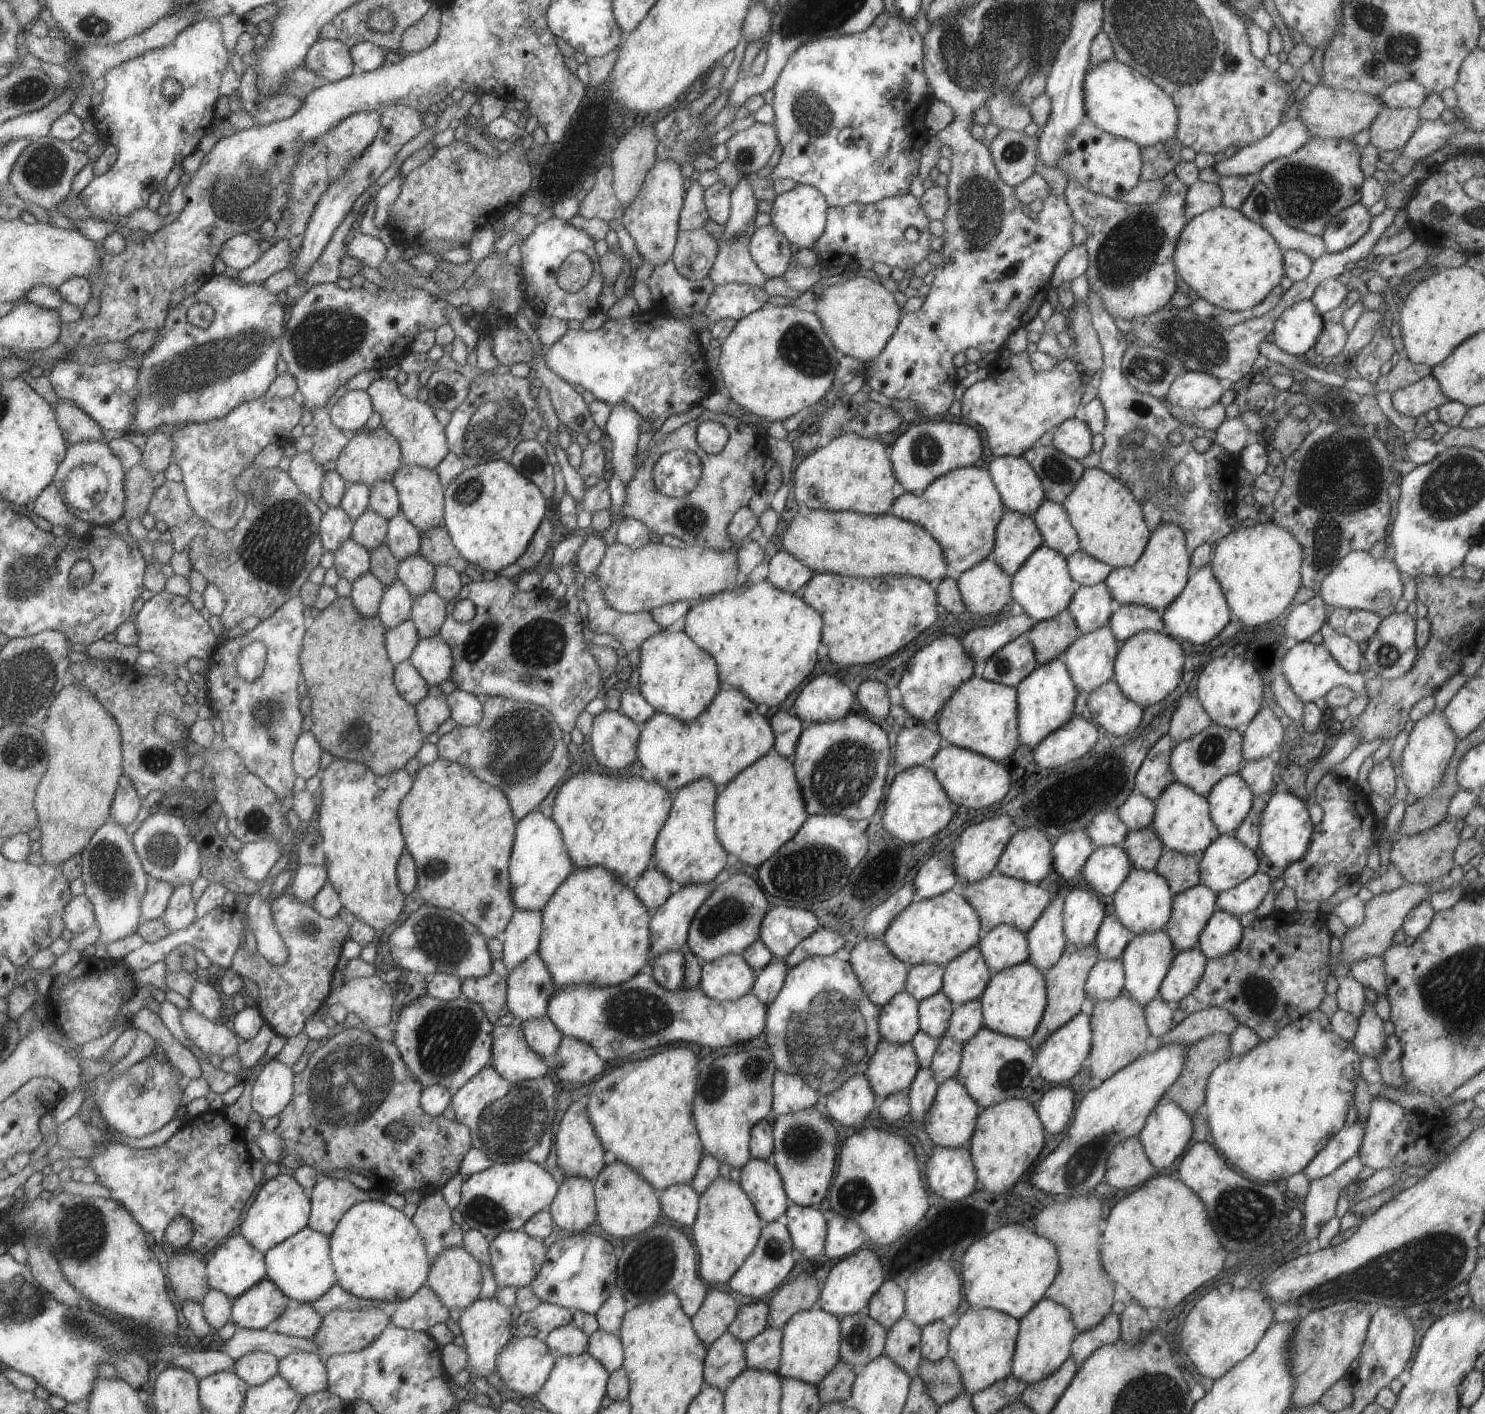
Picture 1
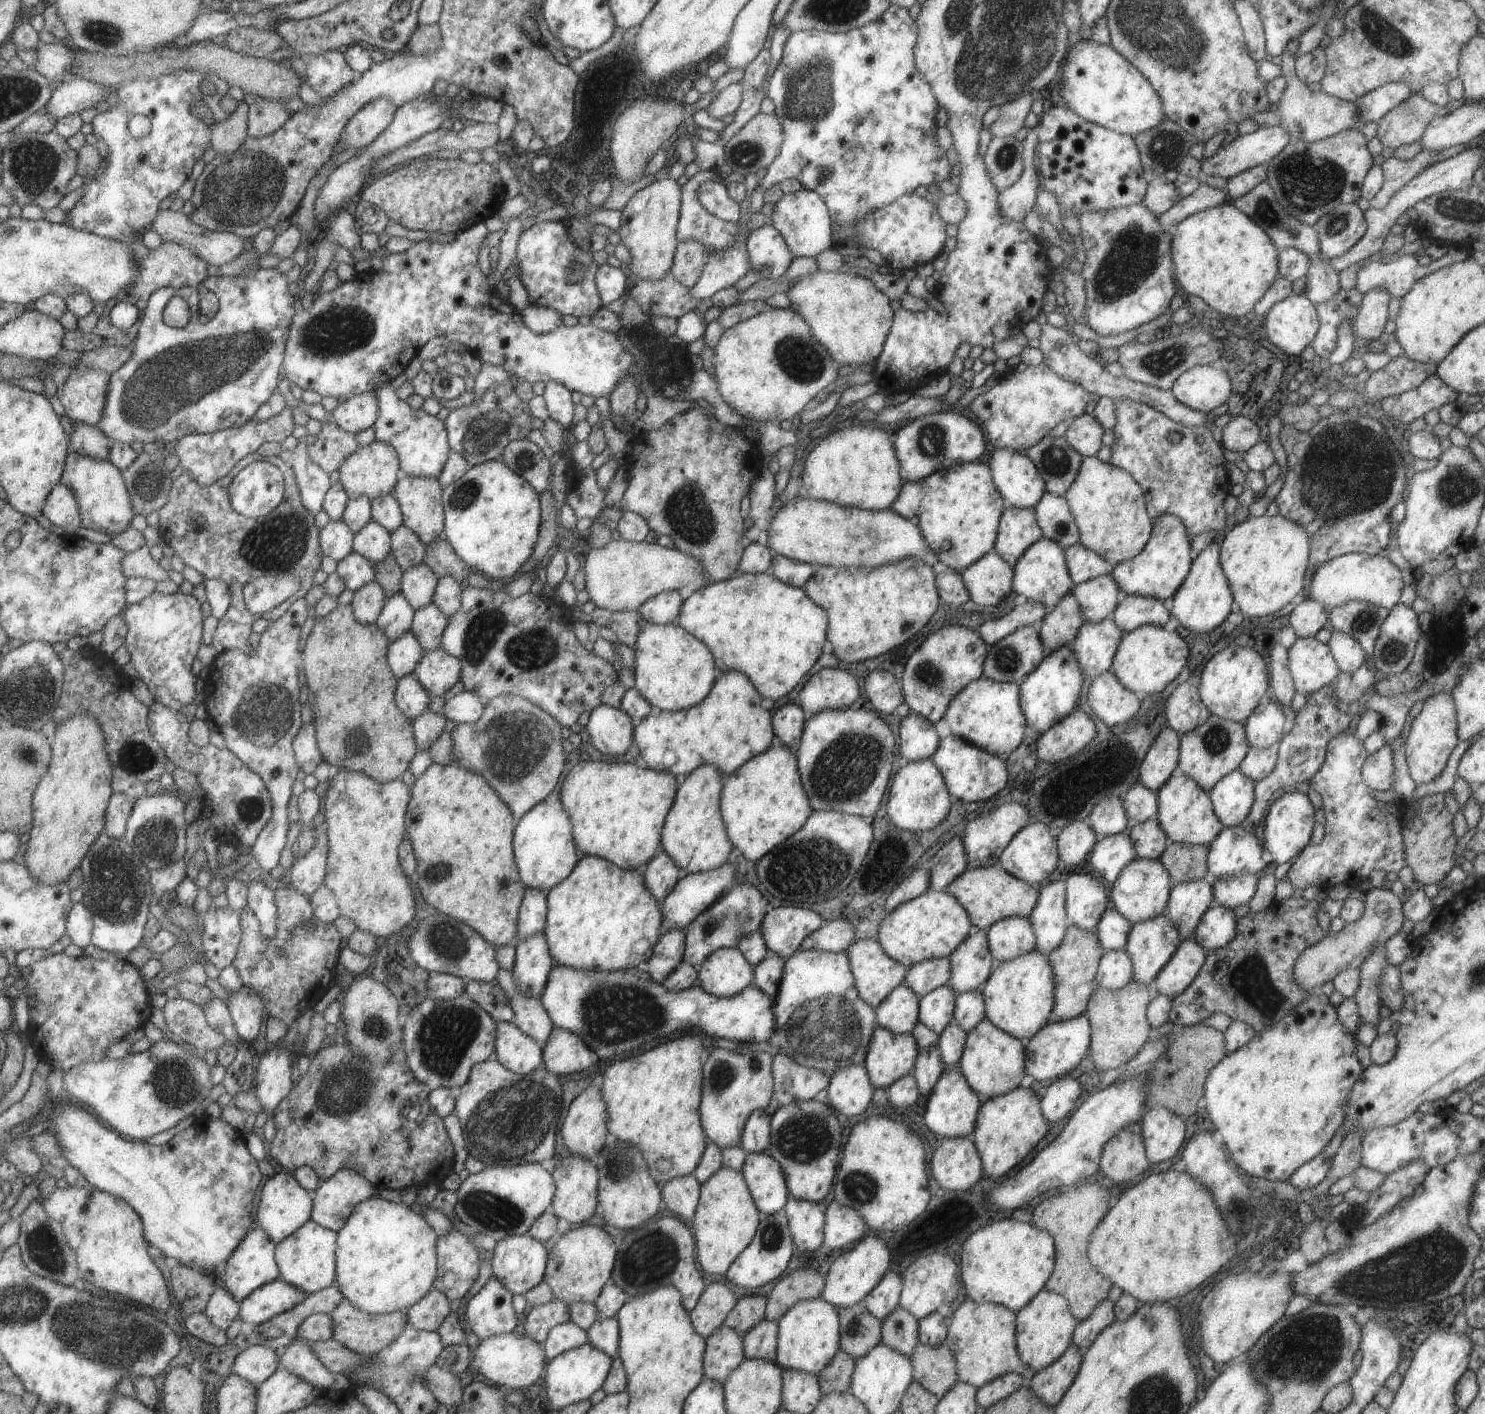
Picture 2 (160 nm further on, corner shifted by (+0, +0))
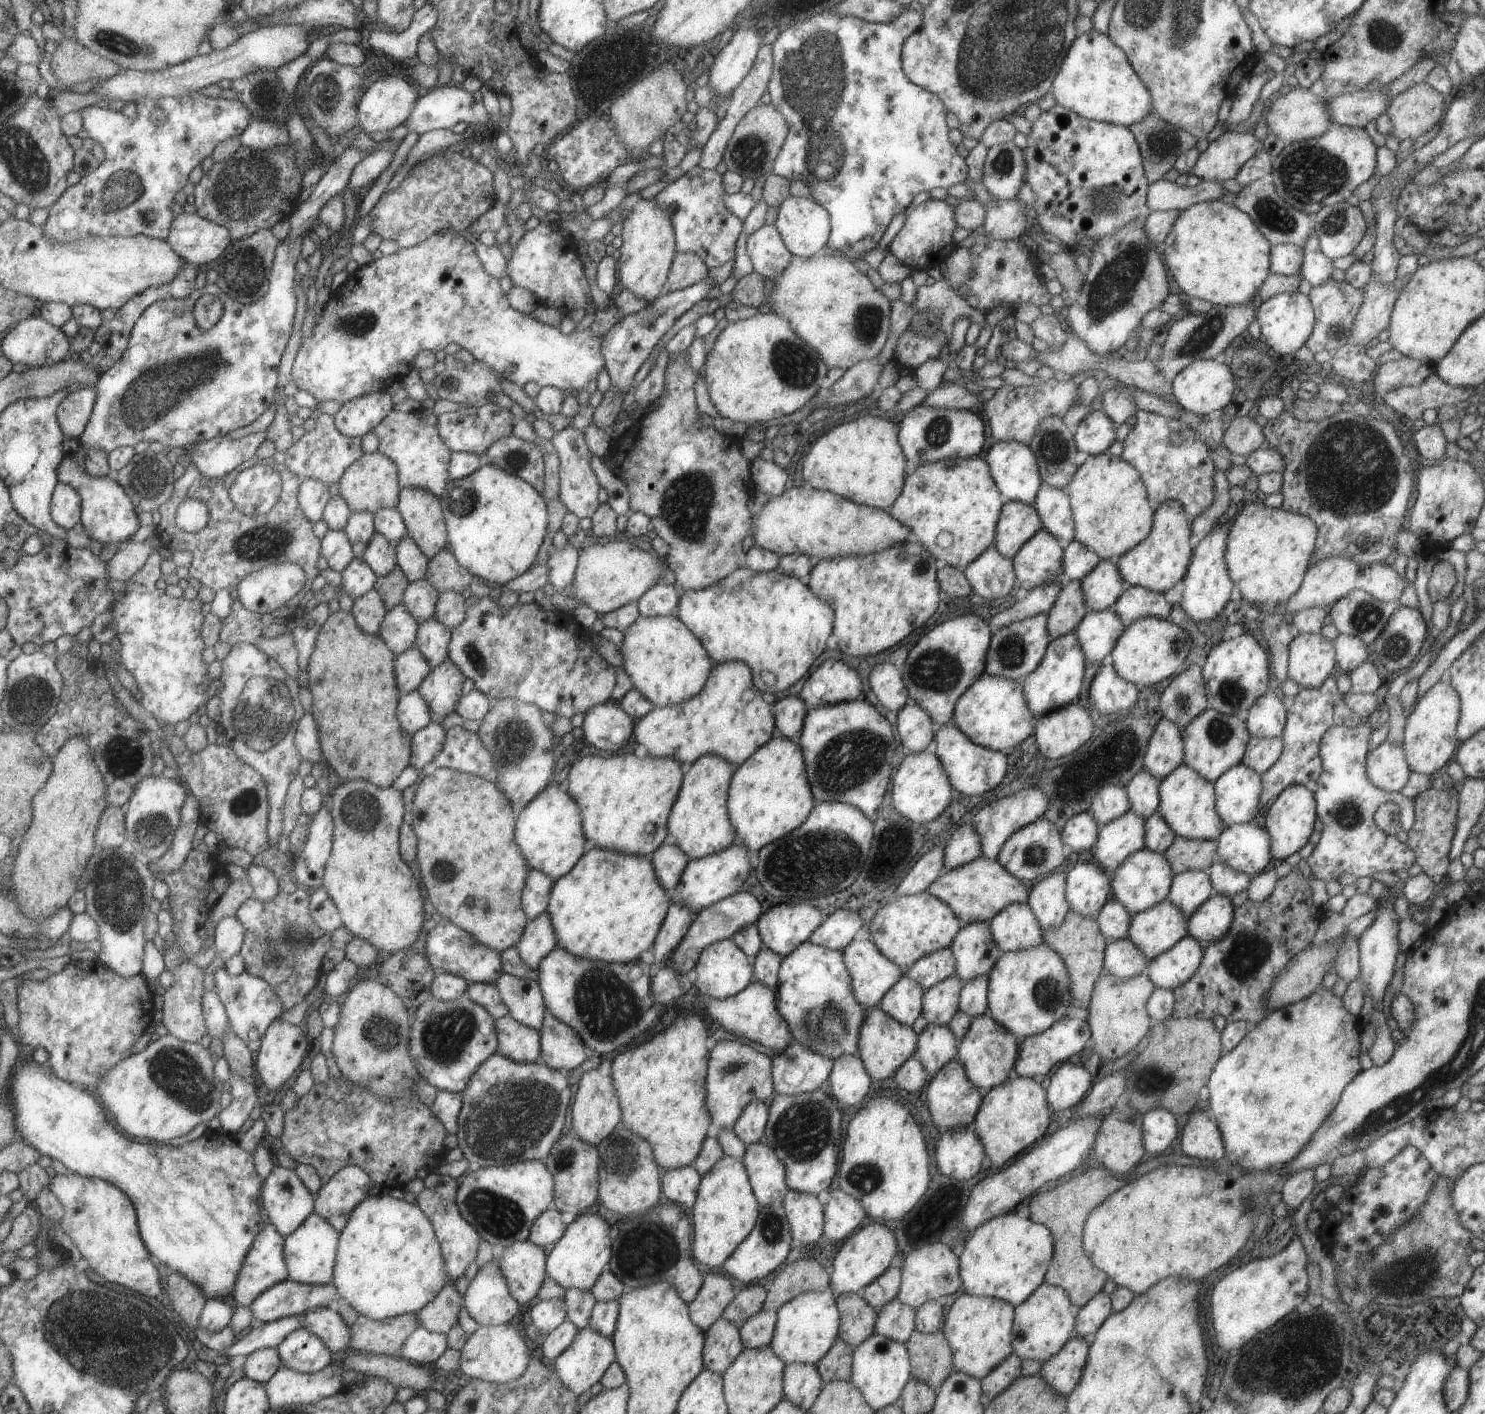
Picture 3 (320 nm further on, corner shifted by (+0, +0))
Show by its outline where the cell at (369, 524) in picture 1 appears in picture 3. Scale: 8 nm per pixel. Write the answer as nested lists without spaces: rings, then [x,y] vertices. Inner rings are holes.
[[[375,531],[371,534],[367,546],[363,548],[361,559],[377,576],[387,576],[396,566],[395,547],[385,536]]]

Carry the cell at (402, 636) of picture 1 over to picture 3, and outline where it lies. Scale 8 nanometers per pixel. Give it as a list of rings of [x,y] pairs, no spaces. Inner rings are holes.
[[[415,646],[407,648],[401,654],[394,655],[393,668],[397,690],[401,695],[416,690],[430,670],[425,658]]]

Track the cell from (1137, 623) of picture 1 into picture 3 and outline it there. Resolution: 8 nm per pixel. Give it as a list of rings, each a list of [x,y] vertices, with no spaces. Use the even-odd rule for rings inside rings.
[[[1126,586],[1126,590],[1113,606],[1113,614],[1121,620],[1123,627],[1144,617],[1169,620],[1171,608],[1163,593],[1149,591],[1139,586]]]

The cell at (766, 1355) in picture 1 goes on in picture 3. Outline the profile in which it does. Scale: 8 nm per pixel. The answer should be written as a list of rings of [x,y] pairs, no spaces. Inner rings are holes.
[[[758,1310],[746,1318],[738,1328],[743,1348],[752,1349],[767,1346],[773,1334],[775,1321],[775,1311]]]

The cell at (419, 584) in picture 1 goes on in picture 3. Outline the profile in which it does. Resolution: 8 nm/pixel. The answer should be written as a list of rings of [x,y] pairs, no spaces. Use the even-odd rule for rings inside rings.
[[[426,579],[408,582],[402,596],[403,606],[418,623],[429,620],[435,615],[438,591]]]

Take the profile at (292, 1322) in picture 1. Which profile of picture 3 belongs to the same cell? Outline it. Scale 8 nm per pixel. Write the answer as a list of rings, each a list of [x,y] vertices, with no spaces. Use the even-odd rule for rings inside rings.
[[[319,1307],[305,1313],[301,1326],[318,1336],[330,1352],[351,1350],[349,1327],[339,1314],[328,1307]]]

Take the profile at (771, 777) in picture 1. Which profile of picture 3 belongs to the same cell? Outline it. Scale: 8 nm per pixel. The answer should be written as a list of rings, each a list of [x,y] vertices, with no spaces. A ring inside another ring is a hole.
[[[775,736],[759,747],[745,762],[734,768],[728,787],[727,816],[735,834],[741,836],[743,846],[751,854],[756,854],[760,851],[761,846],[769,845],[769,842],[779,840],[789,834],[793,828],[801,826],[813,809],[813,800],[800,746],[793,744],[791,740],[787,740],[783,736]]]

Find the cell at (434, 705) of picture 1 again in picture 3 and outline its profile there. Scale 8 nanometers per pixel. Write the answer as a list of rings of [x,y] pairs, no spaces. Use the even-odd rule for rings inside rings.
[[[429,722],[411,736],[411,752],[408,766],[420,771],[432,763],[441,750],[446,730],[437,722]]]

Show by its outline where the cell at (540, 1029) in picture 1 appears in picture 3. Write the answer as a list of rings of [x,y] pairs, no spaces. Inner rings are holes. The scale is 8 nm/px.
[[[502,973],[494,985],[513,1020],[538,1032],[545,1003],[536,980]]]

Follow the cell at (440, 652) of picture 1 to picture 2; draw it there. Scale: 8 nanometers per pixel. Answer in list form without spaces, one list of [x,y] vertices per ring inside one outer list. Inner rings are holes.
[[[439,646],[424,651],[412,674],[429,698],[437,698],[460,680],[460,662]]]

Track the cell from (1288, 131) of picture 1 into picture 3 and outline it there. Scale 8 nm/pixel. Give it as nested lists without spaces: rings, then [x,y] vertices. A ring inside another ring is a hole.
[[[1229,130],[1208,143],[1209,146],[1198,155],[1198,160],[1189,170],[1189,174],[1200,180],[1222,182],[1233,179],[1241,166],[1262,149],[1262,141],[1249,131],[1237,134]]]

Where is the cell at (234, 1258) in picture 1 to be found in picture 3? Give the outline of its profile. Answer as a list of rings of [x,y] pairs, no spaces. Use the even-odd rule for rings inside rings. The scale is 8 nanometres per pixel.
[[[264,1224],[253,1239],[249,1250],[245,1253],[241,1270],[235,1279],[234,1291],[231,1296],[232,1304],[249,1307],[265,1289],[288,1278],[287,1267],[283,1258],[283,1247],[284,1236],[281,1236],[273,1225]]]

